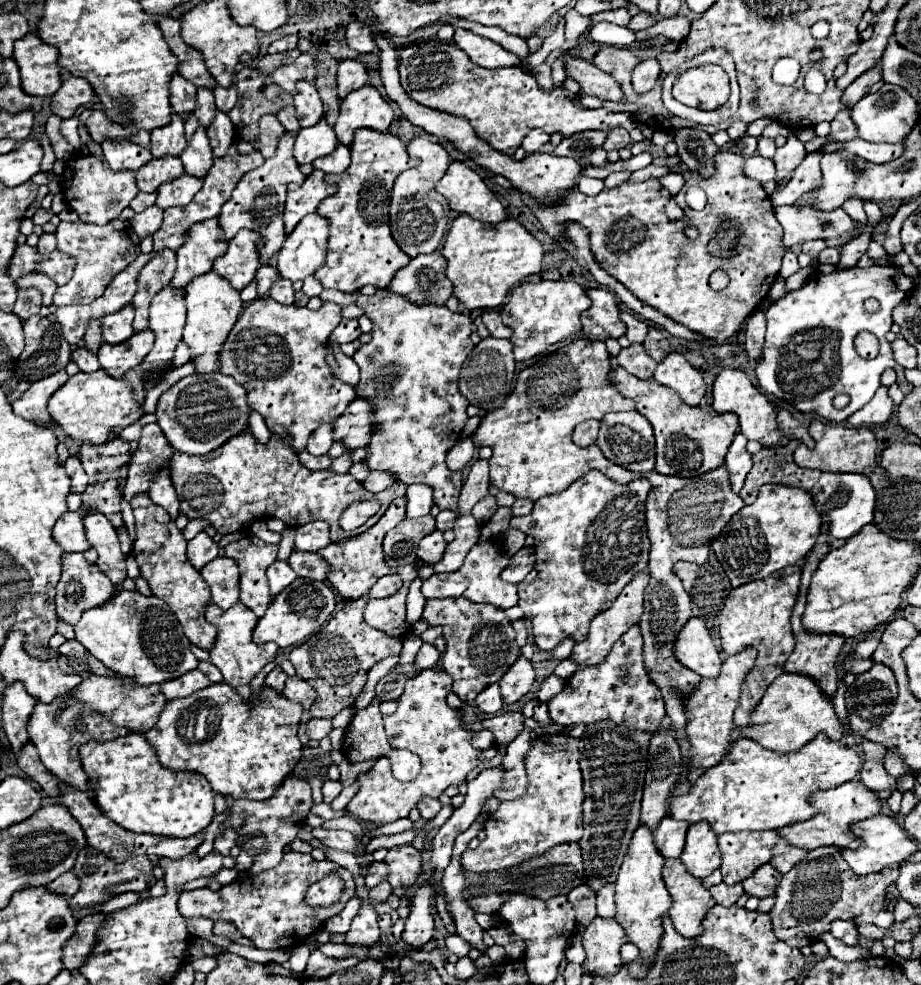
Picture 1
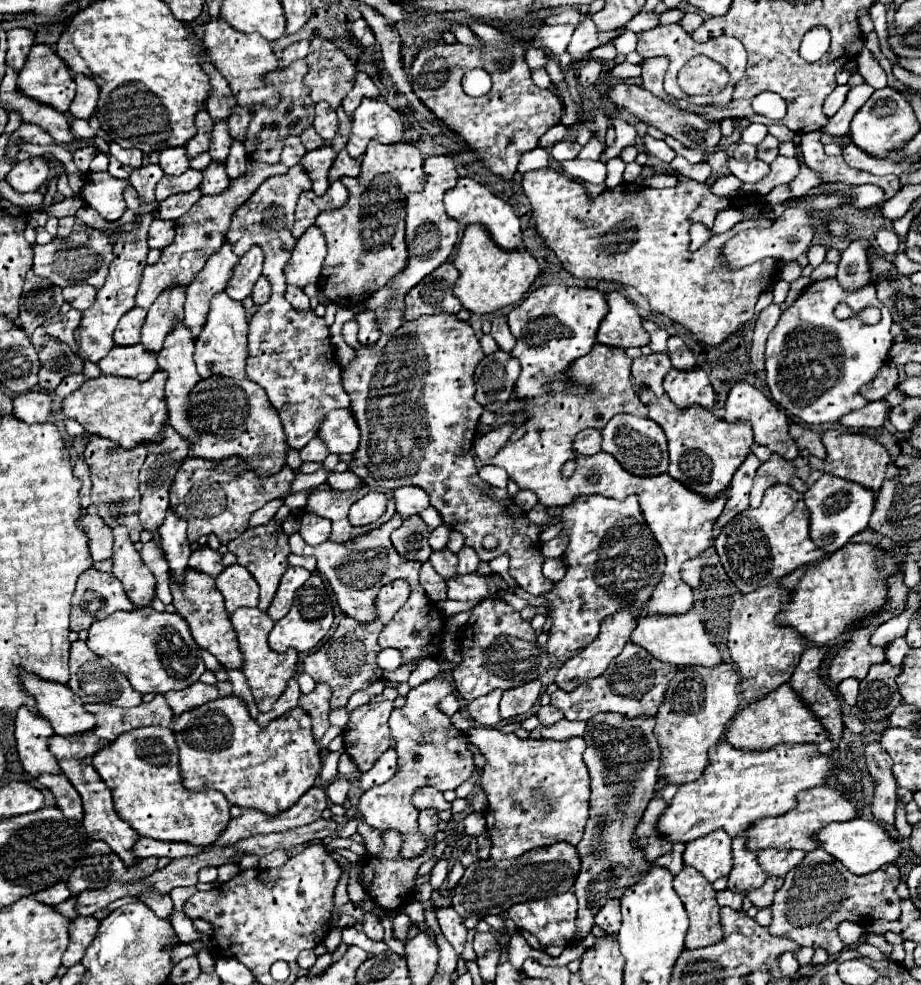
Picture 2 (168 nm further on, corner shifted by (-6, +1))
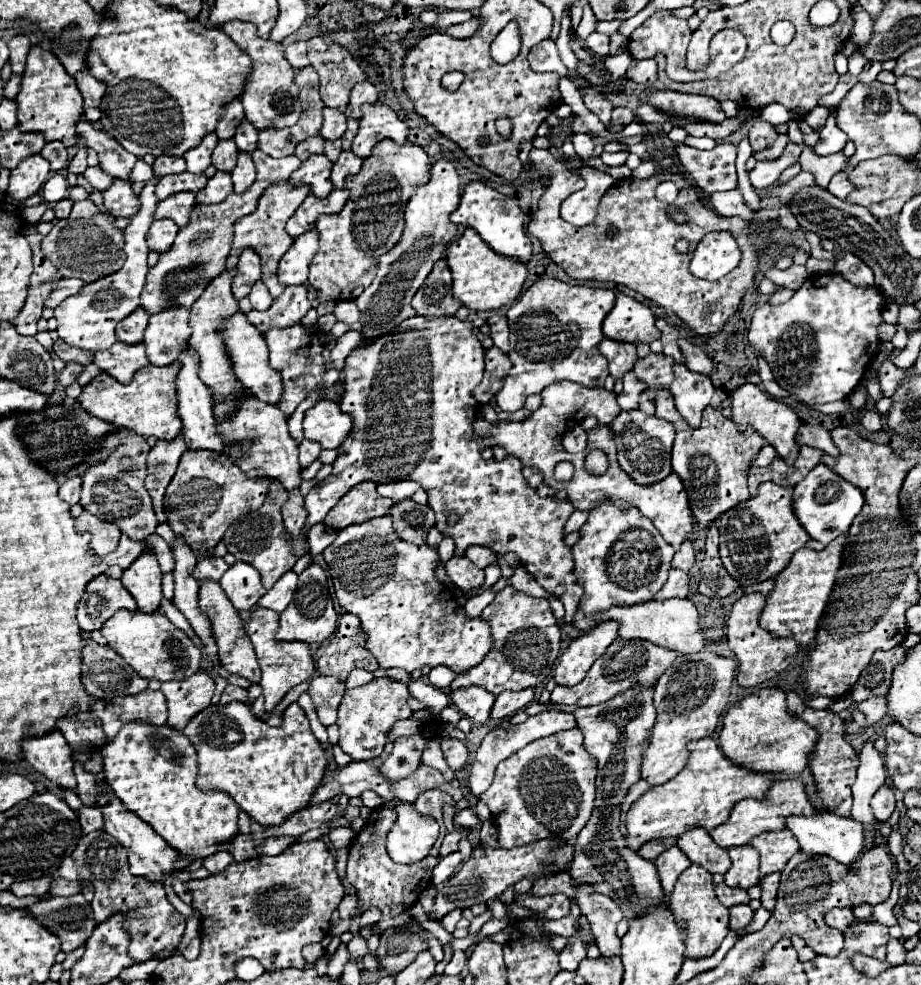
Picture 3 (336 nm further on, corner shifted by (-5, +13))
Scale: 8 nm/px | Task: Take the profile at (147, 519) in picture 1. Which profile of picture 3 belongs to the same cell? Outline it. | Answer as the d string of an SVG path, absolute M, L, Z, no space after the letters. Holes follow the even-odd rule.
M206 579L206 583L200 583L198 595L200 595L198 605L202 607L202 611L206 611L206 615L210 615L210 623L214 627L214 639L218 645L220 663L226 667L228 673L236 673L240 677L246 677L252 683L258 683L260 681L260 667L258 667L256 655L254 655L254 647L244 631L244 623L242 623L238 611L232 607L232 603L228 601L222 587L218 583L214 583L212 579Z

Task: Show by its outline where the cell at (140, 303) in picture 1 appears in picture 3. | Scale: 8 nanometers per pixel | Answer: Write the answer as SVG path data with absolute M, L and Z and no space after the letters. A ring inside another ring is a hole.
M166 307L166 311L150 315L150 323L144 331L148 361L158 367L176 361L182 345L188 339L190 339L190 327L188 327L186 307Z

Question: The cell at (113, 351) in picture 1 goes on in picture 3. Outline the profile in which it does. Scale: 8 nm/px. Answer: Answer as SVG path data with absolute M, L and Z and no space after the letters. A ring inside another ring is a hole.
M116 341L110 349L98 351L94 355L94 363L112 375L120 383L130 383L134 377L134 371L148 365L148 357L144 353L144 343L128 345L122 341Z

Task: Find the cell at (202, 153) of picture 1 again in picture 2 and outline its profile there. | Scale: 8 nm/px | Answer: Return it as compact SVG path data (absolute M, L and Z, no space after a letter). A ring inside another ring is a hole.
M211 163L205 171L203 171L203 183L201 183L201 193L203 195L219 195L229 187L229 179L227 173L223 171L223 167L219 167L217 163Z

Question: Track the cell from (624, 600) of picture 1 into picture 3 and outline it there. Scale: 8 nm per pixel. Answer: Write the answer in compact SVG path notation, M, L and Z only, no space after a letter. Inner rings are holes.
M606 621L598 623L598 627L592 627L582 637L574 639L570 647L562 653L556 669L554 679L558 685L576 685L580 679L584 679L588 667L606 653L608 645L618 637L618 623Z

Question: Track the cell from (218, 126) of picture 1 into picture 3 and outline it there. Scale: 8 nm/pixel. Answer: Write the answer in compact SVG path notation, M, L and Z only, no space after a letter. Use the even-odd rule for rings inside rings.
M238 153L238 163L232 171L232 183L234 183L234 191L236 193L242 193L246 191L252 181L256 179L256 169L254 169L254 163L252 163L252 157L248 153Z

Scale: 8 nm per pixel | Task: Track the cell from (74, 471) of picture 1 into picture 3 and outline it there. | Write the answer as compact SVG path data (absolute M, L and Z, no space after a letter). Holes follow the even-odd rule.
M80 475L68 477L68 479L60 485L60 497L62 497L66 503L74 505L74 503L80 501L80 489L82 489L82 479L80 479Z

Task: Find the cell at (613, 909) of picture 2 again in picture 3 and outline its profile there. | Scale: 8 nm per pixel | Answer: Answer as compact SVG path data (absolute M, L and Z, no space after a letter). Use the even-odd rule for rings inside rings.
M573 882L576 902L582 915L590 921L596 945L602 955L620 955L620 939L616 937L616 925L624 919L622 909L606 895L594 891L587 883Z

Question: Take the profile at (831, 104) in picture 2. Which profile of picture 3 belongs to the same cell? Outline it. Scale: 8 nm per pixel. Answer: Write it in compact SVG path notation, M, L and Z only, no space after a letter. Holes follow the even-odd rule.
M814 107L806 117L804 121L812 127L812 129L822 129L822 125L826 123L826 117L830 115L830 109L828 107Z

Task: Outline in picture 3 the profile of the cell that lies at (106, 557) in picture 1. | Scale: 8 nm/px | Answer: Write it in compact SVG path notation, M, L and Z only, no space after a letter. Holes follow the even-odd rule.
M142 551L142 555L130 563L122 573L122 585L132 593L140 611L154 611L162 599L162 571L158 567L154 551Z

